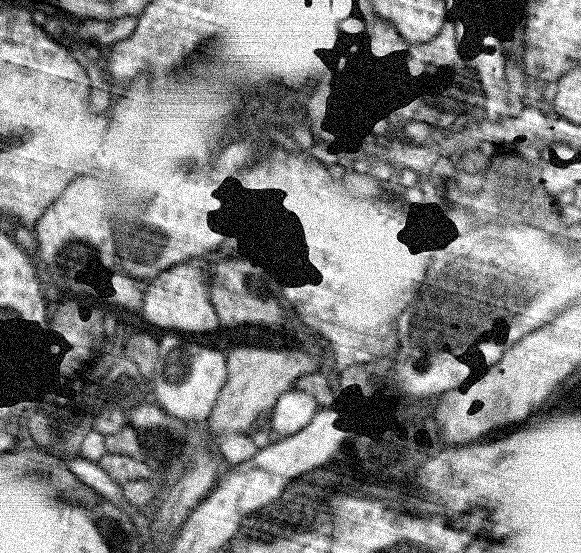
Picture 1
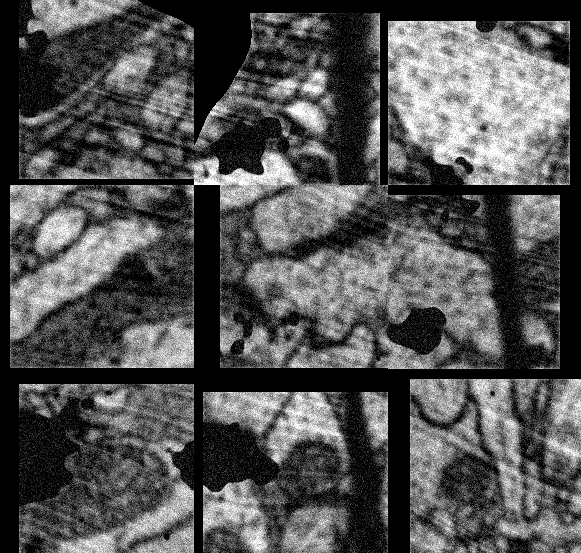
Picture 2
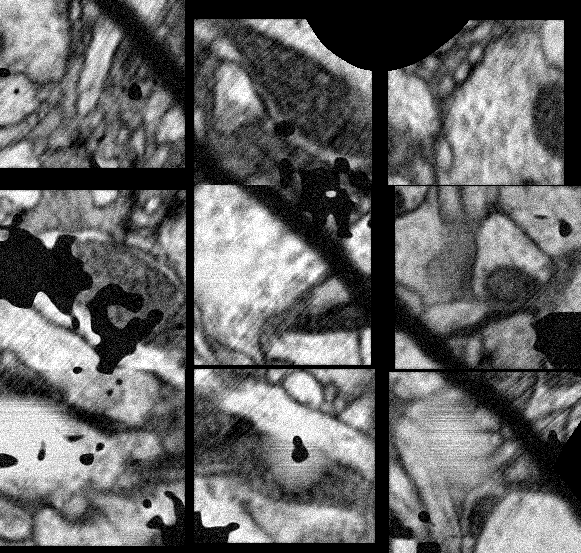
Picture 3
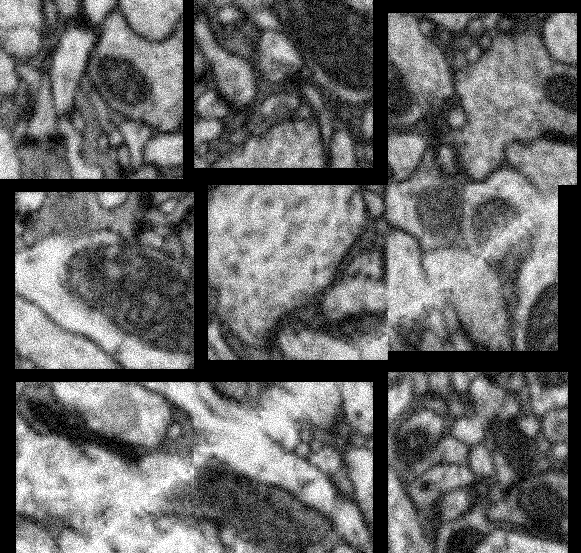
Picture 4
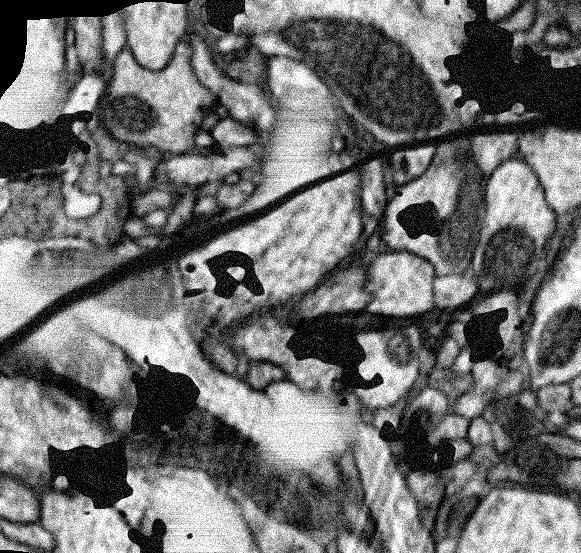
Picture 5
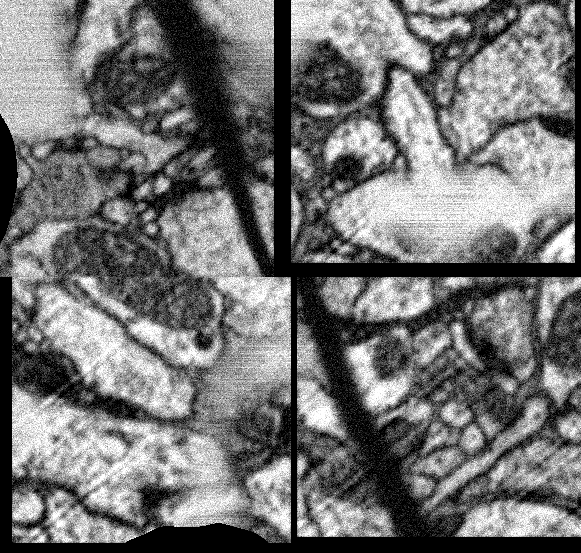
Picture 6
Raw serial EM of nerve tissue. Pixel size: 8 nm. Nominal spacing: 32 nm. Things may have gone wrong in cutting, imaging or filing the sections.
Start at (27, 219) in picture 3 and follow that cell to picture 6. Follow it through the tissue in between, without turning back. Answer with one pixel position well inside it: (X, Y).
(65, 186)

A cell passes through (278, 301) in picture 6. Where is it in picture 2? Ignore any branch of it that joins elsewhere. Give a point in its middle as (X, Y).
(487, 108)

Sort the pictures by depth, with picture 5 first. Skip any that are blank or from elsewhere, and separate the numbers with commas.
5, 4, 3, 2, 1, 6

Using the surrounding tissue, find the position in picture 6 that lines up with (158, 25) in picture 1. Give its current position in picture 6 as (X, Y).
(382, 25)

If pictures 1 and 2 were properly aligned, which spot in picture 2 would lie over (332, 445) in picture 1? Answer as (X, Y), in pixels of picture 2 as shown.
(107, 265)

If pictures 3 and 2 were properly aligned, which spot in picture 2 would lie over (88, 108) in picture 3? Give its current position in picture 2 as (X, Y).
(512, 516)

